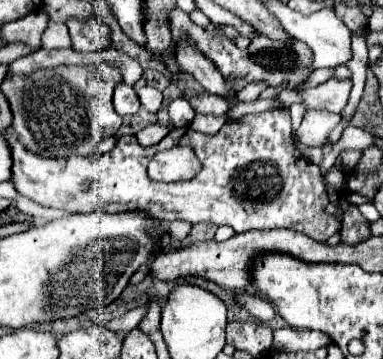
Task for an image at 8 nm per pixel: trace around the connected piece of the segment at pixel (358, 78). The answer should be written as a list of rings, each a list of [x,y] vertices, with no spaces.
[[[359,30],[359,32],[353,32],[353,44],[351,44],[351,60],[347,62],[347,68],[351,70],[351,82],[353,82],[353,90],[351,90],[351,96],[349,96],[349,104],[343,108],[341,116],[341,124],[335,128],[335,132],[331,134],[331,144],[335,144],[347,124],[347,120],[351,120],[353,112],[355,112],[355,106],[363,94],[363,86],[365,86],[365,78],[367,78],[367,46],[365,46],[365,40],[361,38],[365,30]]]

